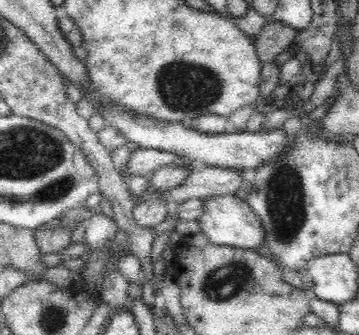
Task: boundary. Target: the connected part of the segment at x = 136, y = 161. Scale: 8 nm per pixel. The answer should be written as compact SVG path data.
M138 147L131 153L128 172L137 176L148 177L162 166L185 167L189 172L197 169L197 163L178 154Z

